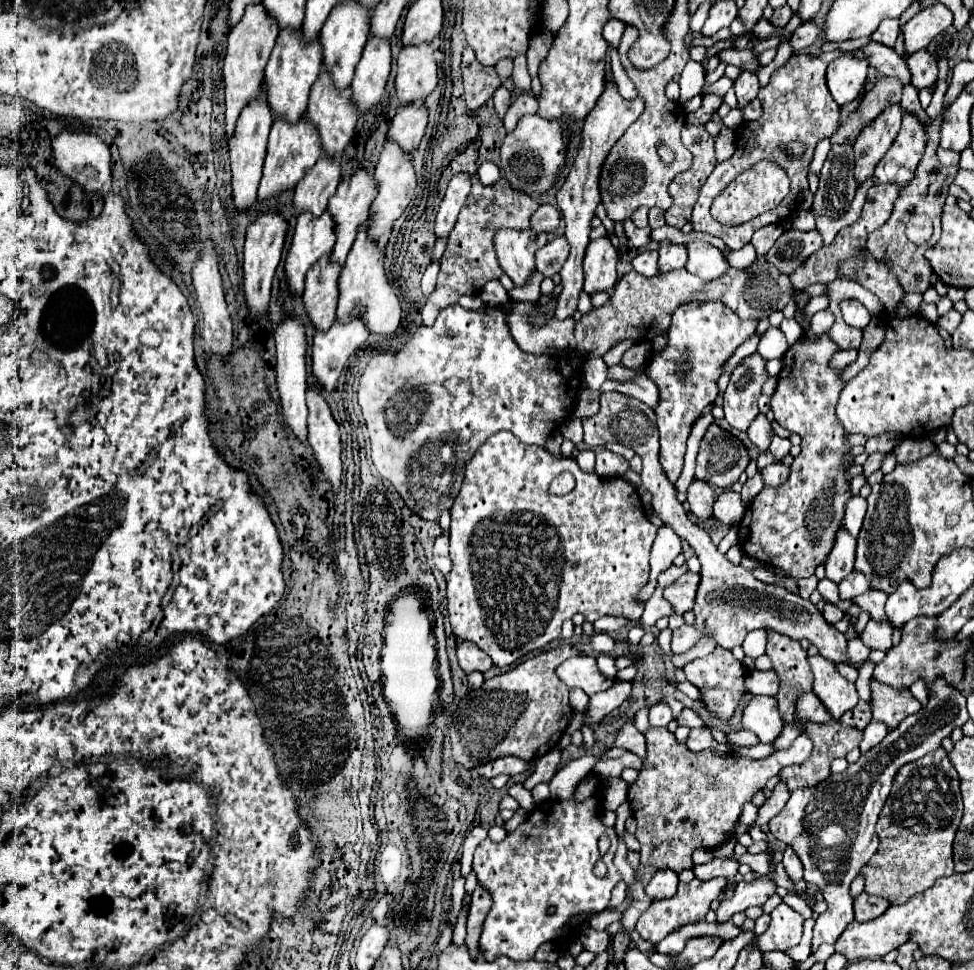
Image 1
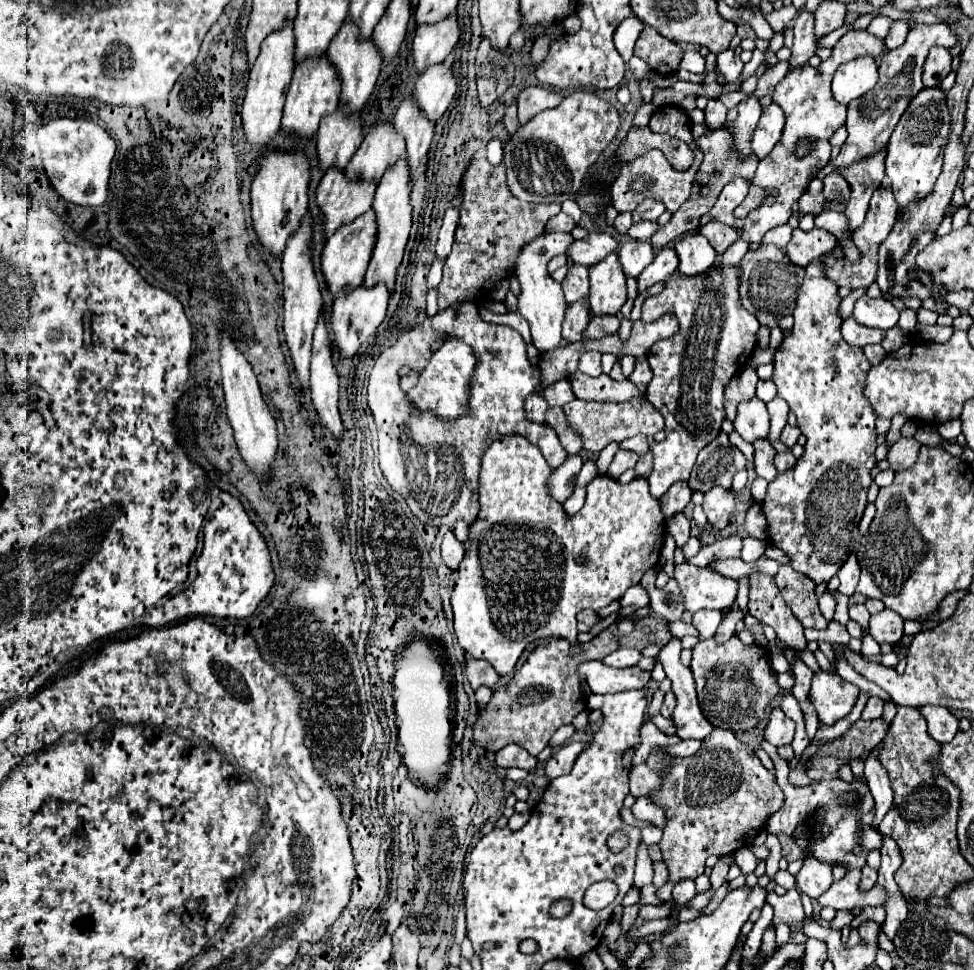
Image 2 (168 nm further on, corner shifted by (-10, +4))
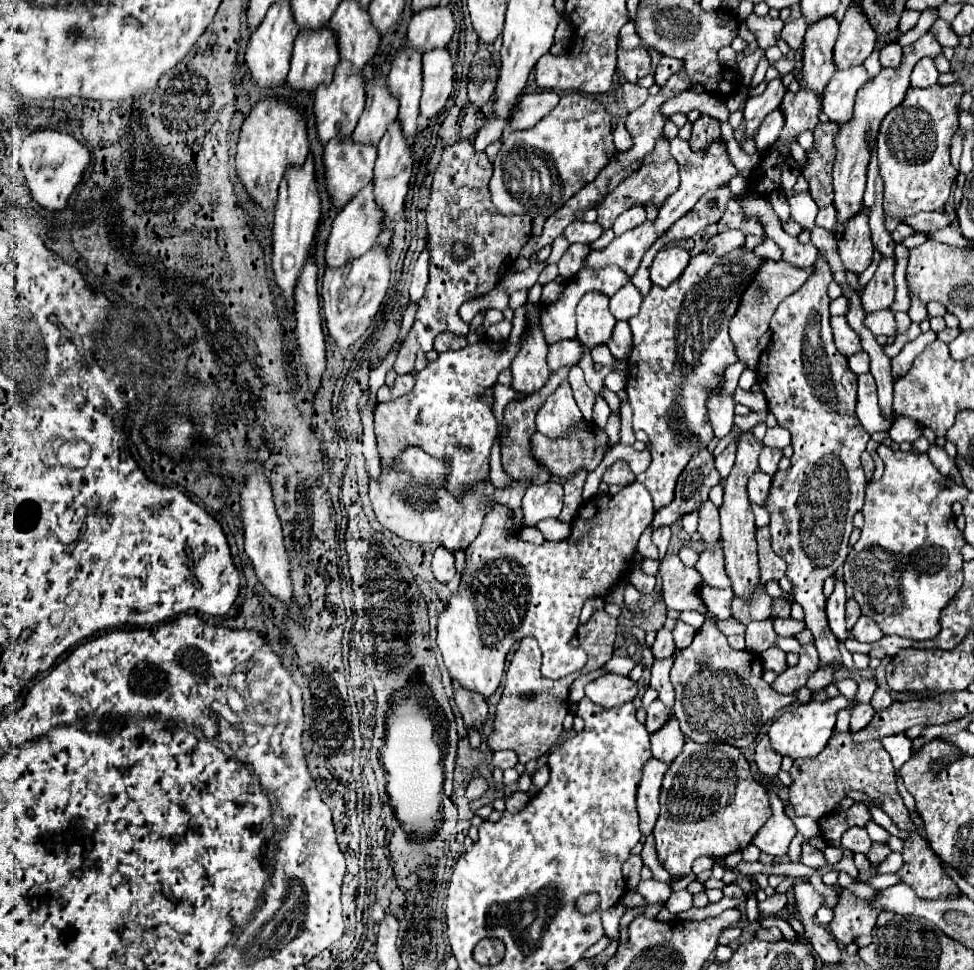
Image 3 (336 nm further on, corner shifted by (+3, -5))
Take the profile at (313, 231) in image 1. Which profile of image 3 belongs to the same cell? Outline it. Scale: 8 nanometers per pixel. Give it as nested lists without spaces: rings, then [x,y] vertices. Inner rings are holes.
[[[335,138],[325,146],[323,168],[325,168],[325,186],[331,198],[331,204],[341,210],[359,190],[363,190],[373,180],[373,164],[377,158],[377,148],[367,144],[357,144],[351,138]]]

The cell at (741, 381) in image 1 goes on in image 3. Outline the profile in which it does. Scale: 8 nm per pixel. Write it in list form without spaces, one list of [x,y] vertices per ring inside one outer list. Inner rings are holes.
[[[733,428],[733,430],[735,430],[735,436],[733,436],[731,444],[729,444],[719,456],[715,456],[715,468],[717,468],[719,474],[721,474],[721,482],[729,476],[729,472],[731,472],[731,468],[733,468],[733,464],[735,464],[735,448],[739,446],[739,436],[743,434],[739,428]]]

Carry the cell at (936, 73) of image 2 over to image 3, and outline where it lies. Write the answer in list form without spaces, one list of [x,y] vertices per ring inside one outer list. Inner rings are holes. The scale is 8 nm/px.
[[[921,58],[915,68],[913,68],[913,74],[911,74],[911,86],[913,88],[929,88],[933,84],[937,84],[937,68],[933,64],[931,58]]]

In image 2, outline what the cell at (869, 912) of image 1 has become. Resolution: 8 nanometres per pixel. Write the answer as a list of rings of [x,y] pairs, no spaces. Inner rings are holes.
[[[867,864],[861,870],[861,881],[859,890],[861,893],[866,893],[872,889],[872,885],[877,882],[878,871],[870,868]]]

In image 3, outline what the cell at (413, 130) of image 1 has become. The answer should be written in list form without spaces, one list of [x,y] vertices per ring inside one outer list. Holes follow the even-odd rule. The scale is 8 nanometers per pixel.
[[[435,48],[423,56],[423,118],[433,118],[441,112],[453,92],[453,76],[453,62],[447,48]]]

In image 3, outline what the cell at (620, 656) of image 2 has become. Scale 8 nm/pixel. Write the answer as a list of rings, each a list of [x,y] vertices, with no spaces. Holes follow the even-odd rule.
[[[613,656],[607,664],[605,664],[605,668],[603,668],[603,672],[605,674],[621,674],[621,676],[627,676],[629,674],[629,670],[635,666],[635,660],[633,658],[629,658],[629,656]]]

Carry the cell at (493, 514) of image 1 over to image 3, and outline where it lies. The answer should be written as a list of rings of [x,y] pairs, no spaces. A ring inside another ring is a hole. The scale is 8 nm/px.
[[[639,482],[623,486],[615,496],[595,496],[587,500],[573,524],[567,538],[559,542],[543,542],[539,546],[519,538],[519,528],[513,522],[513,512],[507,506],[501,506],[493,500],[485,502],[485,520],[479,536],[465,548],[465,570],[461,574],[459,590],[451,596],[447,608],[439,616],[437,624],[437,644],[443,654],[443,662],[455,682],[475,690],[489,698],[501,684],[505,658],[513,644],[523,636],[535,636],[543,652],[543,676],[545,678],[563,678],[585,666],[587,654],[581,648],[571,648],[569,640],[573,638],[579,626],[579,614],[587,600],[597,598],[601,592],[611,590],[623,578],[633,564],[639,536],[651,526],[655,508],[647,488]]]

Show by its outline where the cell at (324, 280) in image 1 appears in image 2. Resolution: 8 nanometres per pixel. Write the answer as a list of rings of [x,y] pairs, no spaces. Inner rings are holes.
[[[366,211],[364,215],[356,217],[346,227],[340,227],[326,241],[324,251],[322,251],[322,273],[334,295],[338,291],[350,291],[352,287],[358,287],[364,281],[364,273],[370,263],[374,243],[376,243],[376,213],[372,211]]]

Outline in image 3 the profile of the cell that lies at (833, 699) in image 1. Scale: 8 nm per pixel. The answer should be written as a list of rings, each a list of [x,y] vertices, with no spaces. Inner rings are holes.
[[[837,696],[837,698],[829,698],[825,702],[809,700],[807,704],[799,704],[799,706],[789,708],[779,718],[775,718],[773,724],[767,730],[767,734],[771,738],[771,746],[779,754],[791,756],[791,758],[811,758],[811,756],[817,756],[827,746],[827,740],[833,736],[831,732],[835,728],[837,712],[841,708],[847,708],[847,706],[849,706],[847,698]]]

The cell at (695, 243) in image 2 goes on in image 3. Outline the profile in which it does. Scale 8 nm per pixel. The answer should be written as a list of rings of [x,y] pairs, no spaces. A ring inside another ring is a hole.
[[[673,246],[673,248],[659,250],[651,264],[651,282],[661,288],[667,288],[683,274],[683,268],[687,268],[689,260],[691,256],[683,248]]]

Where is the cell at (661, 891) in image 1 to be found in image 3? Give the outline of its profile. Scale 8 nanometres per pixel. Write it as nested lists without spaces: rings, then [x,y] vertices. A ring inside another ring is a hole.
[[[679,890],[679,892],[673,892],[669,896],[669,900],[665,902],[665,908],[673,914],[679,914],[683,910],[689,910],[693,906],[693,896],[687,892],[687,890]]]

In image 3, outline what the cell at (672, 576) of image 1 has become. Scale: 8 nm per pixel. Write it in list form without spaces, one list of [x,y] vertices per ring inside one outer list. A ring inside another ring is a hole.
[[[721,548],[705,550],[705,552],[699,554],[695,570],[701,574],[705,584],[709,584],[713,588],[729,588],[731,586],[723,560],[725,560],[725,556],[723,556]]]

